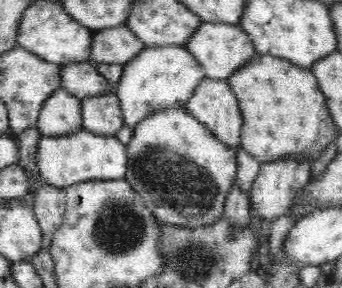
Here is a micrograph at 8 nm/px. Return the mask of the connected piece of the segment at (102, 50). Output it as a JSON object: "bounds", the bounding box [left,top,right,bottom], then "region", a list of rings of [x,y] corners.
{"bounds":[91,26,146,64],"region":[[[126,26],[95,31],[91,41],[92,61],[125,64],[146,47]]]}

